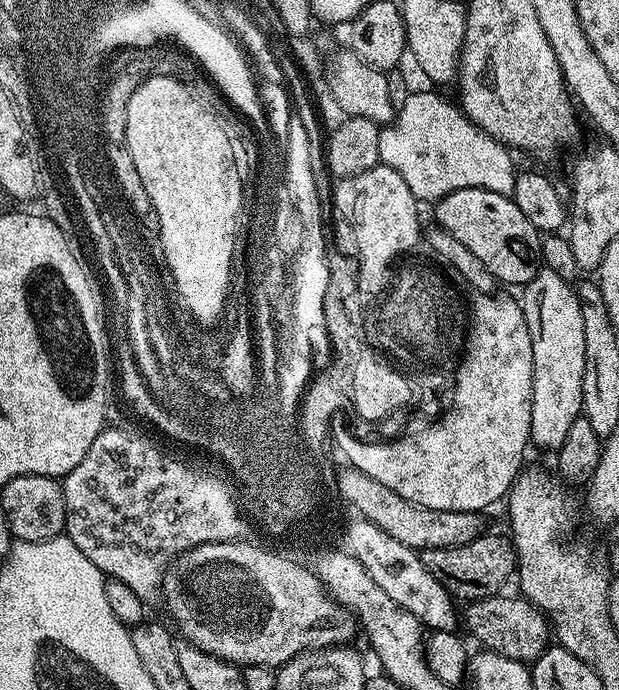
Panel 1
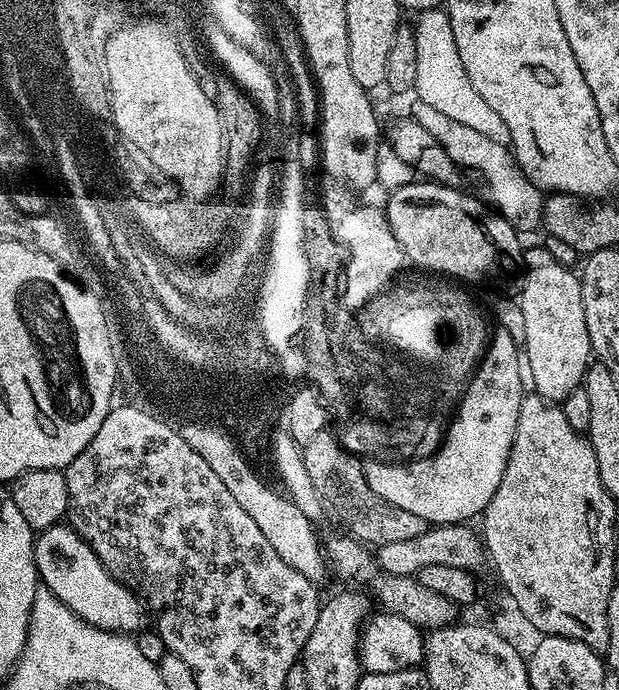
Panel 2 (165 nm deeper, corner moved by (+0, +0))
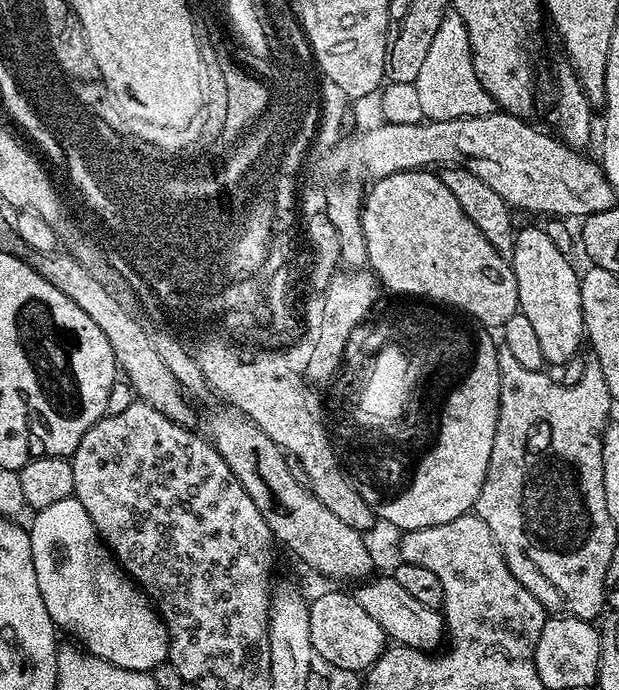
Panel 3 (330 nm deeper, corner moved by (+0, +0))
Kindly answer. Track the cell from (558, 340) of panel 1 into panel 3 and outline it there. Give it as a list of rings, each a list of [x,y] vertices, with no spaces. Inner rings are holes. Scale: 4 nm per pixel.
[[[521,227],[517,231],[516,245],[512,251],[510,263],[514,270],[514,278],[518,282],[519,311],[524,312],[526,318],[530,318],[530,323],[534,325],[538,342],[542,345],[544,359],[549,365],[561,364],[577,355],[581,351],[580,343],[583,345],[586,340],[580,276],[572,269],[572,262],[569,257],[562,254],[562,250],[558,250],[558,246],[554,246],[554,242],[550,242],[550,237],[544,233],[543,227]]]

